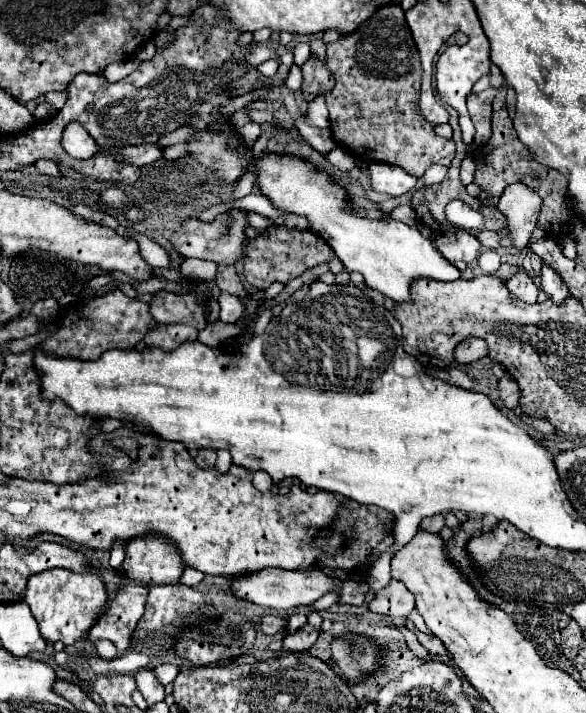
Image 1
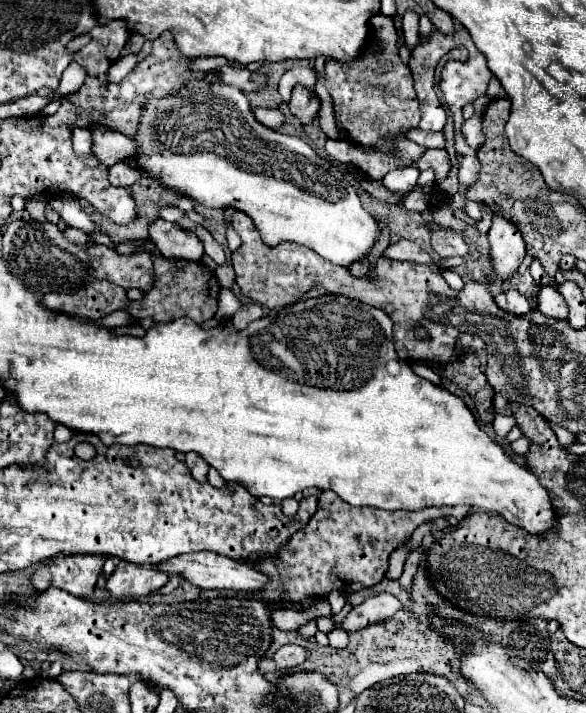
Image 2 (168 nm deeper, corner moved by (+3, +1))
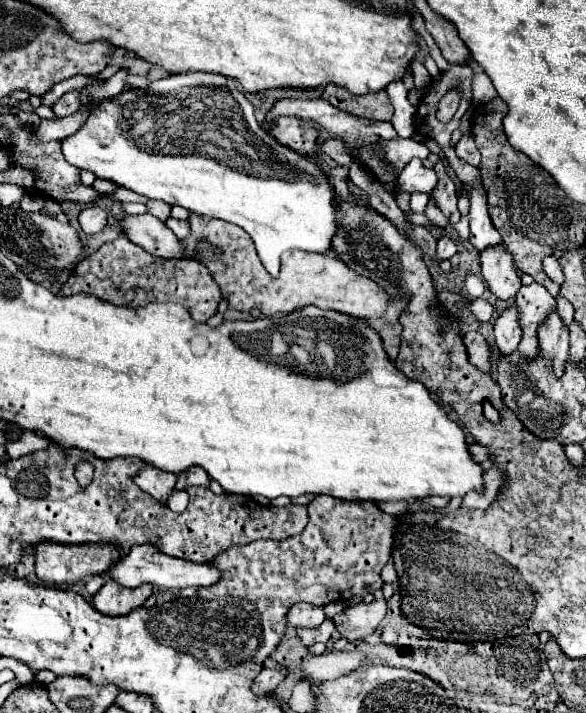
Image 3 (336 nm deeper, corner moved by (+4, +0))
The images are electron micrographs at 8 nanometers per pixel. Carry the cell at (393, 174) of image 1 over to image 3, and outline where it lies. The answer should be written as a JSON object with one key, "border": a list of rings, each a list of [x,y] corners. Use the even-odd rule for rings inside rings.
{"border":[[[413,159],[401,173],[397,179],[397,189],[399,191],[421,191],[431,195],[433,189],[437,185],[437,173],[433,169],[425,169],[419,159]]]}

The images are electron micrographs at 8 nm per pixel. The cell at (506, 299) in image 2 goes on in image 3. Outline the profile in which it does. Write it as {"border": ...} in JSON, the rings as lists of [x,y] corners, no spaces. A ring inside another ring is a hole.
{"border":[[[509,307],[495,321],[495,341],[501,355],[511,355],[521,341],[521,327],[517,319],[517,309]]]}

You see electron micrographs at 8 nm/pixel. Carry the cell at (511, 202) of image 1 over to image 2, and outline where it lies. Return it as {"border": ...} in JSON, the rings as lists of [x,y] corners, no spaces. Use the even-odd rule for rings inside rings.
{"border":[[[494,212],[488,240],[494,272],[502,280],[512,278],[512,274],[518,270],[518,266],[526,256],[526,244],[522,232],[516,226],[512,226],[512,220],[502,216],[502,212]]]}

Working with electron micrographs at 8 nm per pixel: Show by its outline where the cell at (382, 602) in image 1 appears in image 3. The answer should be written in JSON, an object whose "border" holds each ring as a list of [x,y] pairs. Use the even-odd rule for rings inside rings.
{"border":[[[375,599],[371,603],[357,603],[347,607],[343,613],[333,617],[333,623],[341,637],[345,637],[347,641],[357,641],[371,635],[379,621],[385,617],[385,613],[387,601]]]}

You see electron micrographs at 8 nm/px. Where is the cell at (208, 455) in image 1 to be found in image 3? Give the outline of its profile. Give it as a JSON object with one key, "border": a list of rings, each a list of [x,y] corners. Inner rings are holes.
{"border":[[[191,467],[191,469],[187,469],[187,471],[183,471],[183,473],[177,475],[177,485],[175,485],[175,489],[185,491],[187,487],[209,487],[210,481],[211,478],[201,467]]]}

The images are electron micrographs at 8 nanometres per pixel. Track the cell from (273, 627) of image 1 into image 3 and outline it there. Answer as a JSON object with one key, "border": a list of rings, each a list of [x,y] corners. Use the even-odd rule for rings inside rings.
{"border":[[[297,603],[287,615],[287,621],[291,627],[307,627],[307,629],[319,627],[323,619],[325,619],[323,607],[315,607],[309,603]]]}

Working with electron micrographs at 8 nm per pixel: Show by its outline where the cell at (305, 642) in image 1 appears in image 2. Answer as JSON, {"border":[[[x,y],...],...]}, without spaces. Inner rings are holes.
{"border":[[[286,644],[280,650],[276,650],[274,660],[276,660],[276,670],[286,670],[302,664],[308,656],[308,650],[298,646],[298,644]]]}

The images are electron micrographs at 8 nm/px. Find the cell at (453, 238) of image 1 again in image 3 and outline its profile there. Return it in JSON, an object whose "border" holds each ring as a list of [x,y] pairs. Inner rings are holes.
{"border":[[[443,235],[437,241],[437,259],[451,259],[457,253],[457,245],[451,241],[451,237]]]}

